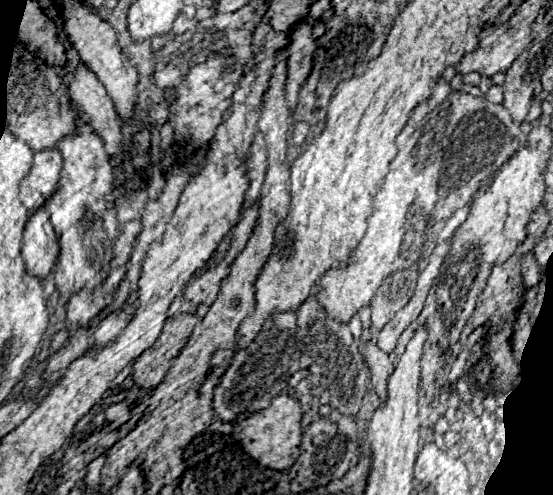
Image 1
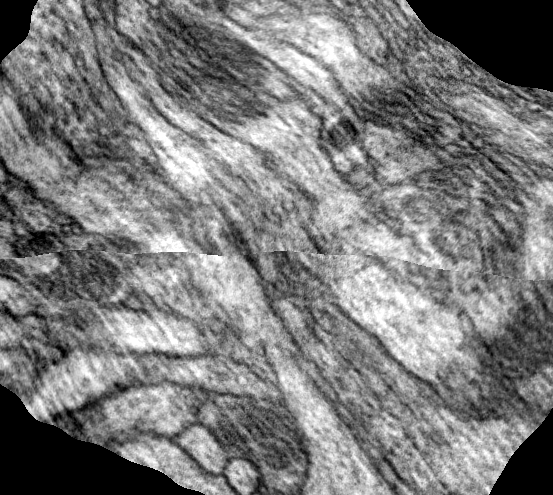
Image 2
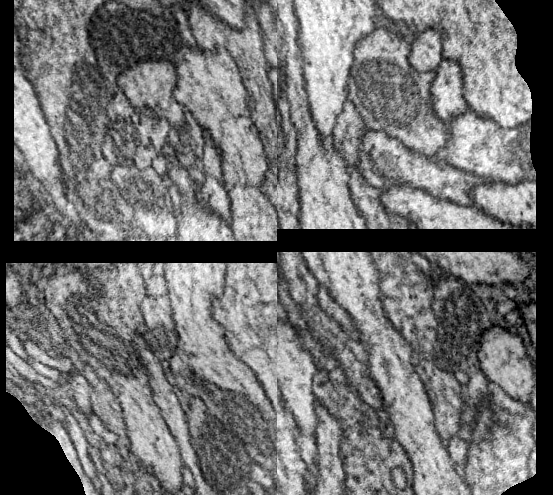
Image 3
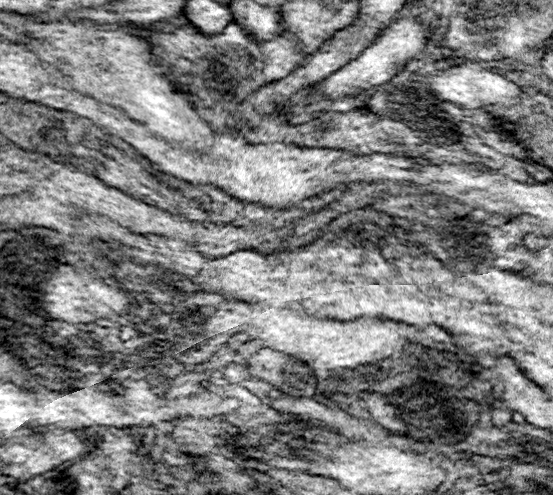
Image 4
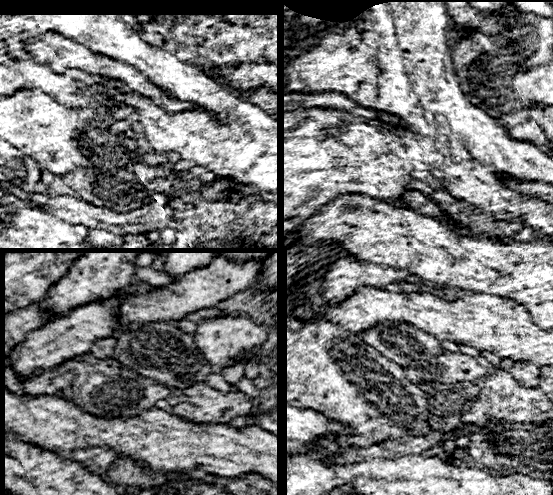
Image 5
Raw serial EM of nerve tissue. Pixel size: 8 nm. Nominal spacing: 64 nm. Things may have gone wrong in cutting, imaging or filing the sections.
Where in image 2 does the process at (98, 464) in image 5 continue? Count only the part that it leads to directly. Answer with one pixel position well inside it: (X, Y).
(170, 219)

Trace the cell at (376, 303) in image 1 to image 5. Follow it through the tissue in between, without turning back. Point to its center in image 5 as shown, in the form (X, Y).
(9, 165)

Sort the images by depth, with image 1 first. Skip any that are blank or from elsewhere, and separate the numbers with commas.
1, 4, 3, 2, 5

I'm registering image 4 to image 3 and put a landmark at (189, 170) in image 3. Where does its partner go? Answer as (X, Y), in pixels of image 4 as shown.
(152, 312)

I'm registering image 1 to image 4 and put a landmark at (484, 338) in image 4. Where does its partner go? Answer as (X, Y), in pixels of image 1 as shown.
(427, 86)

